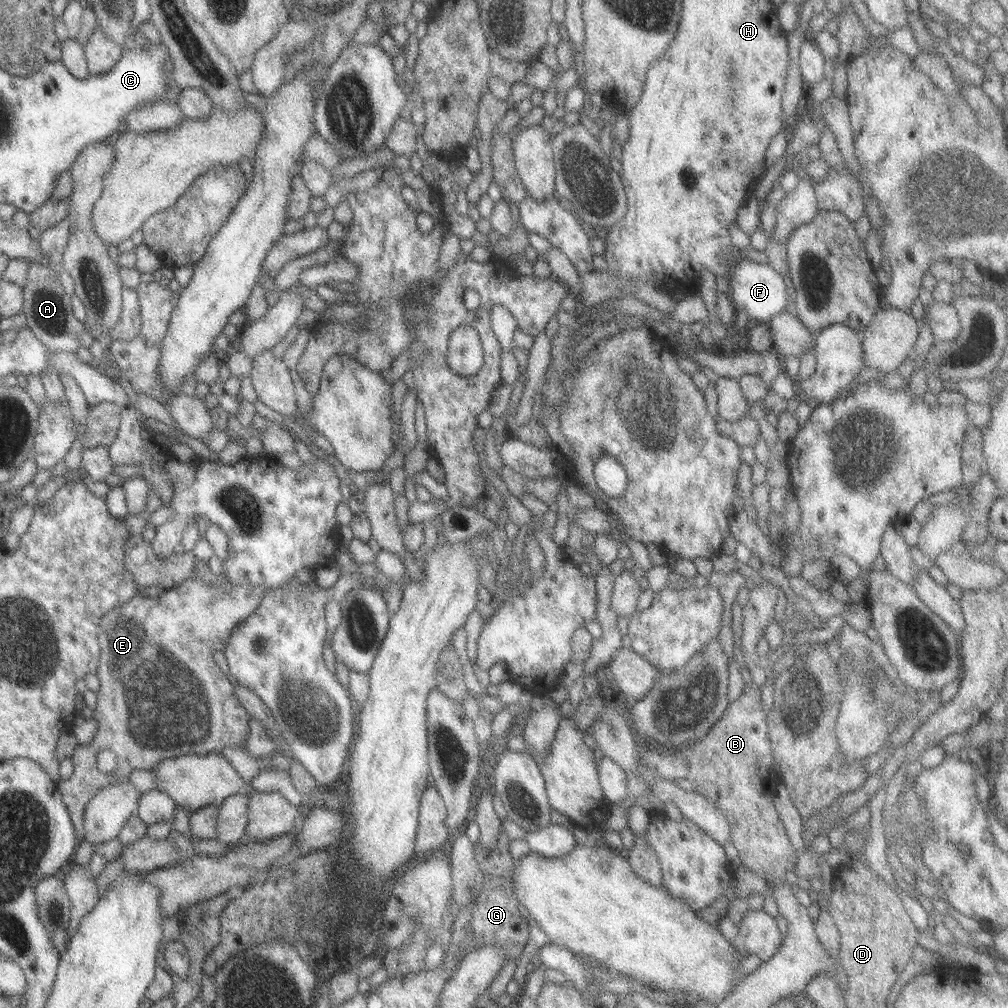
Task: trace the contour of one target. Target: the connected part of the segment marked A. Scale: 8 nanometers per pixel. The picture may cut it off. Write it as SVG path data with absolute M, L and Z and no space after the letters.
M41 262L28 264L20 311L25 316L26 327L50 354L61 351L75 353L77 348L87 349L93 342L84 325L73 317L69 297L58 282L58 270L55 267Z

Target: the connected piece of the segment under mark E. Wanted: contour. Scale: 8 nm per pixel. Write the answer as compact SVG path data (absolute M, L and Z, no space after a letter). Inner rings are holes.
M195 560L192 570L192 575L189 575L181 584L178 584L173 589L162 589L162 592L154 597L146 597L140 594L136 594L133 598L130 598L127 602L124 602L119 606L119 612L117 607L115 610L111 610L109 614L103 614L103 618L99 620L99 634L97 634L97 642L99 646L99 658L96 664L96 672L94 673L99 681L99 690L96 693L95 708L92 710L92 719L96 722L96 731L94 737L87 744L78 744L70 756L72 762L72 774L69 775L67 780L59 780L56 783L57 790L59 791L61 800L66 806L69 813L70 821L74 827L75 840L78 845L83 838L83 811L84 806L90 801L90 798L104 786L113 782L123 782L128 780L128 776L131 771L151 771L153 770L163 759L167 757L181 757L183 755L194 754L197 756L203 756L210 752L221 752L224 748L239 748L246 750L246 736L248 733L248 716L245 709L241 706L239 699L235 696L233 686L231 682L227 680L227 676L223 674L221 669L215 665L213 661L213 652L222 650L225 646L226 640L232 632L232 628L238 623L242 623L247 616L249 616L257 605L259 604L261 595L268 590L261 584L231 584L225 580L223 576L213 575L208 569L207 564L201 561ZM171 656L177 664L183 666L183 672L177 672L177 664L171 664ZM101 750L110 750L115 754L116 762L113 770L110 773L101 773L95 767L95 756L97 752Z

